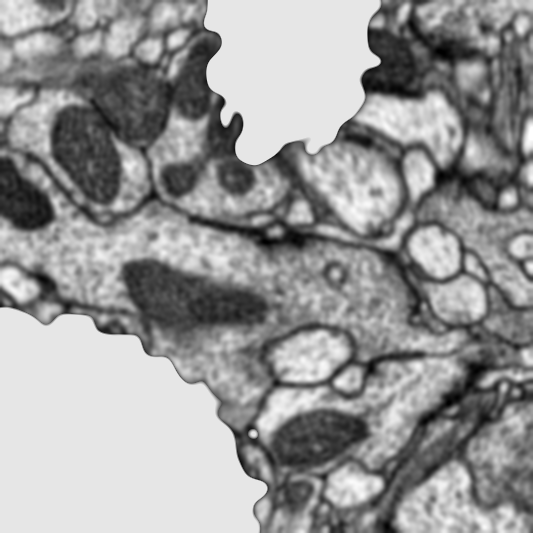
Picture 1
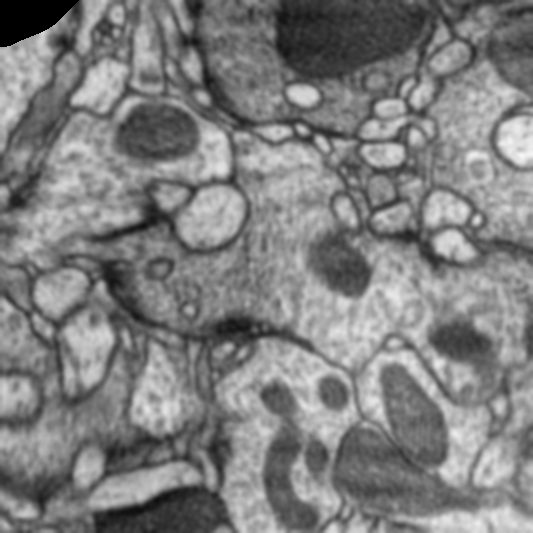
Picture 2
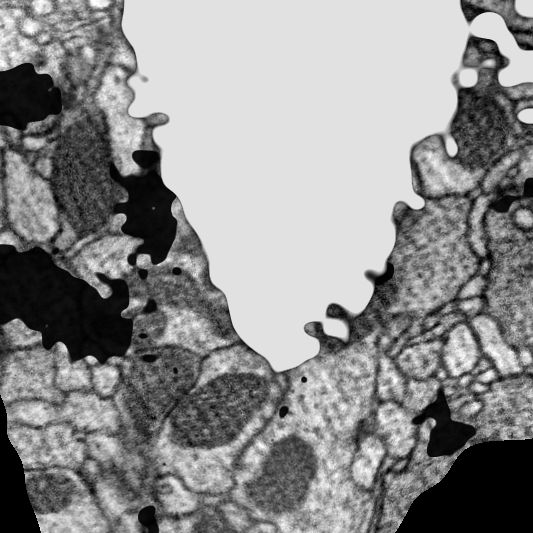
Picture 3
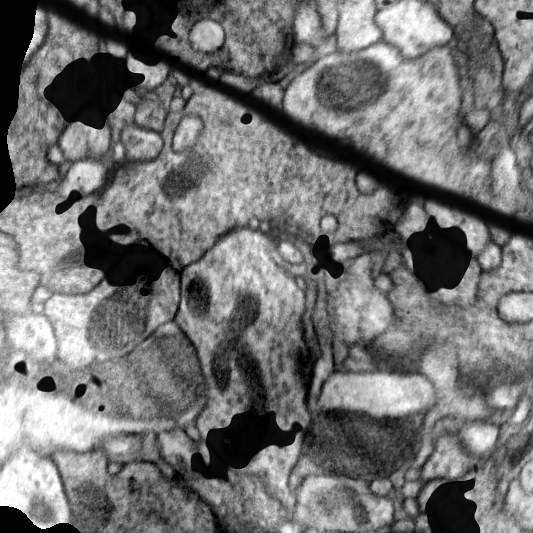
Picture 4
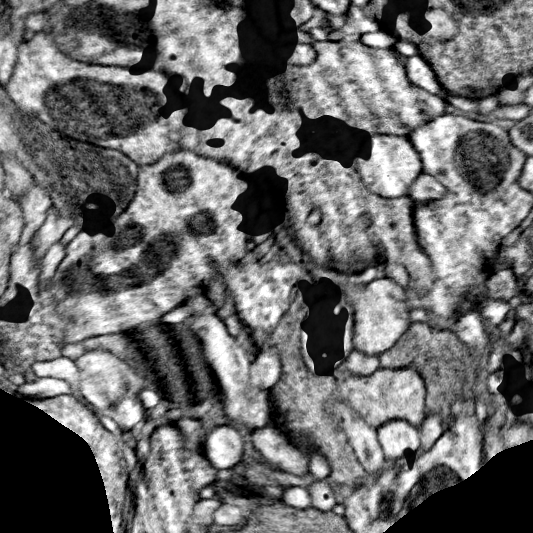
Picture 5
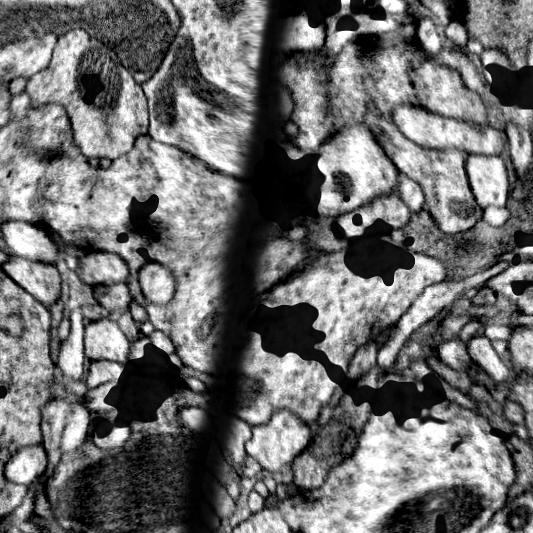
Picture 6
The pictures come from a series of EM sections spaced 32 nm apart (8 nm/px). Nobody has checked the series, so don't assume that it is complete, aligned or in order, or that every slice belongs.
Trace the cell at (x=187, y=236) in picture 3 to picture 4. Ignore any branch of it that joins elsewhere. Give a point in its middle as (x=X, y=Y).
(x=359, y=309)

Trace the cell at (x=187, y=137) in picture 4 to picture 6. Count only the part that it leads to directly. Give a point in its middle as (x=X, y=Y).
(x=157, y=283)

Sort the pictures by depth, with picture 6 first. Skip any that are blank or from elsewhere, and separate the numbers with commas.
6, 4, 2, 5, 1, 3

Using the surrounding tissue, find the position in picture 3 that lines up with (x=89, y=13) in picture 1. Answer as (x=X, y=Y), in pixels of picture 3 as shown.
(x=69, y=450)

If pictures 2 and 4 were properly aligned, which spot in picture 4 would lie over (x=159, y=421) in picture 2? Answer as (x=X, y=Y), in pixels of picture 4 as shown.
(x=360, y=328)

